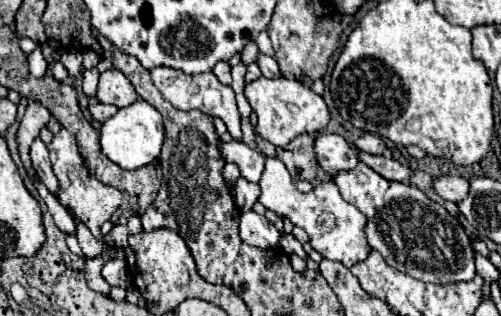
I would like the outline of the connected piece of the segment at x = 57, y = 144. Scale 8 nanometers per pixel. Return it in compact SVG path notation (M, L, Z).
M60 129L60 133L54 135L52 143L48 145L50 149L50 161L52 161L52 171L60 183L60 191L56 193L56 199L60 201L60 205L64 205L78 223L84 223L92 235L96 235L96 239L100 239L100 227L102 223L106 223L112 213L120 207L122 203L122 193L110 185L104 185L100 183L98 179L94 179L86 165L84 165L84 159L80 157L80 151L78 151L78 145L76 145L76 139L72 133L68 133L66 129Z

